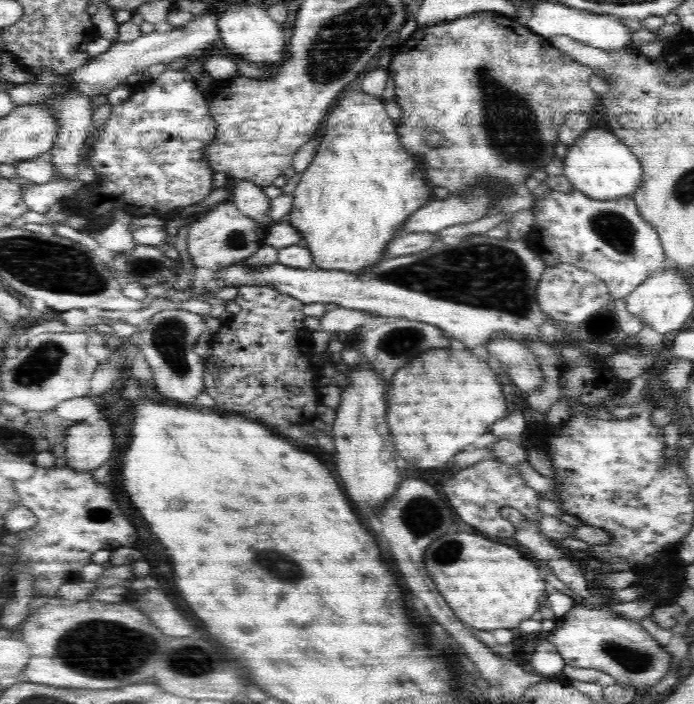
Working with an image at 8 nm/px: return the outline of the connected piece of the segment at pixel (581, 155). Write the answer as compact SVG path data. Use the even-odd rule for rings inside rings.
M590 127L570 148L563 160L563 175L588 198L594 200L618 200L633 196L642 182L643 171L638 157L610 131Z

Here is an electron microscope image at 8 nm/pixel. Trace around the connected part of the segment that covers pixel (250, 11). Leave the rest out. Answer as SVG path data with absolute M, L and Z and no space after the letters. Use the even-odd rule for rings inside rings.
M238 3L224 6L219 12L218 39L222 46L226 46L228 50L232 50L234 54L242 54L241 61L256 62L263 66L277 67L286 59L286 38L284 36L284 28L276 23L267 10L262 10L258 6L252 4Z

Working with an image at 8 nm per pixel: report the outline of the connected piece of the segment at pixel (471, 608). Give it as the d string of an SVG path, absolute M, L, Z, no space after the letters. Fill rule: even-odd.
M444 534L436 539L426 549L424 554L424 566L432 580L436 580L436 588L440 594L444 594L444 600L454 610L454 614L468 624L470 628L478 630L498 630L498 628L516 628L522 620L530 618L534 612L538 612L538 598L544 594L544 578L540 576L540 568L530 557L524 558L518 550L496 544L486 540L478 534Z

